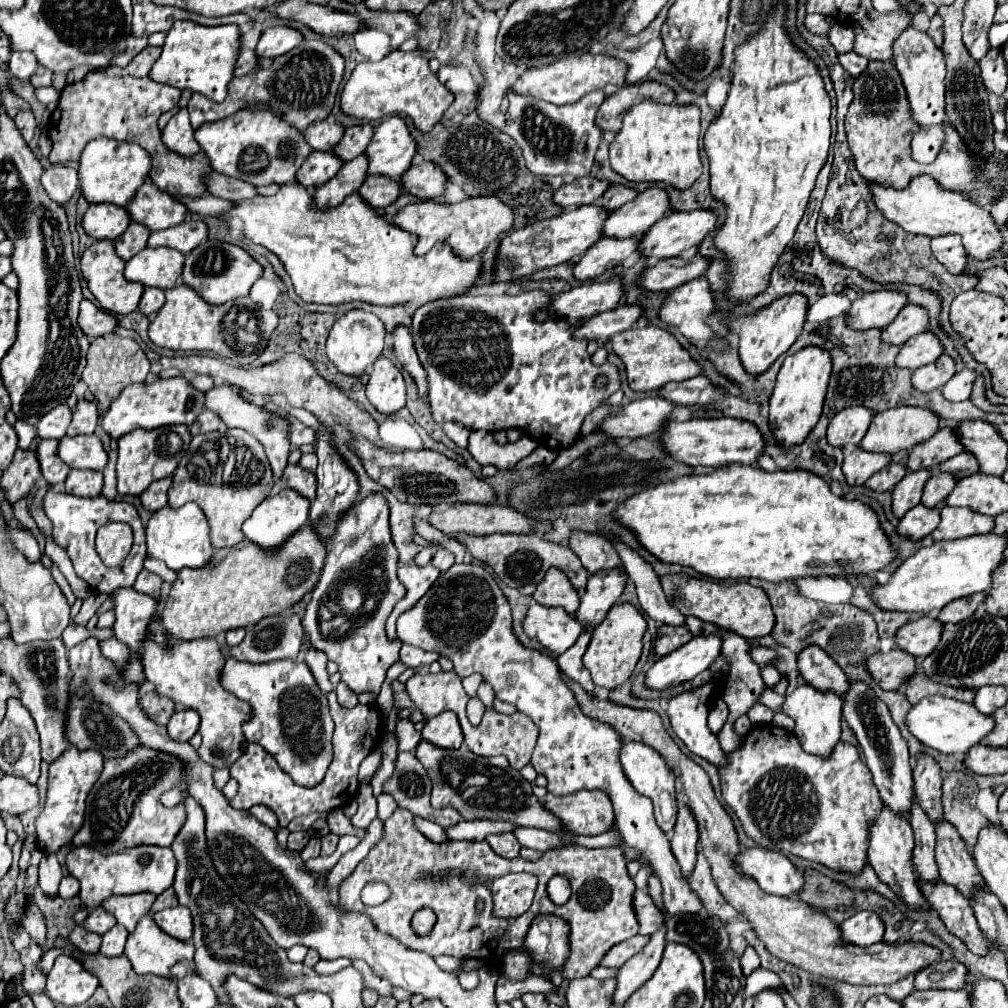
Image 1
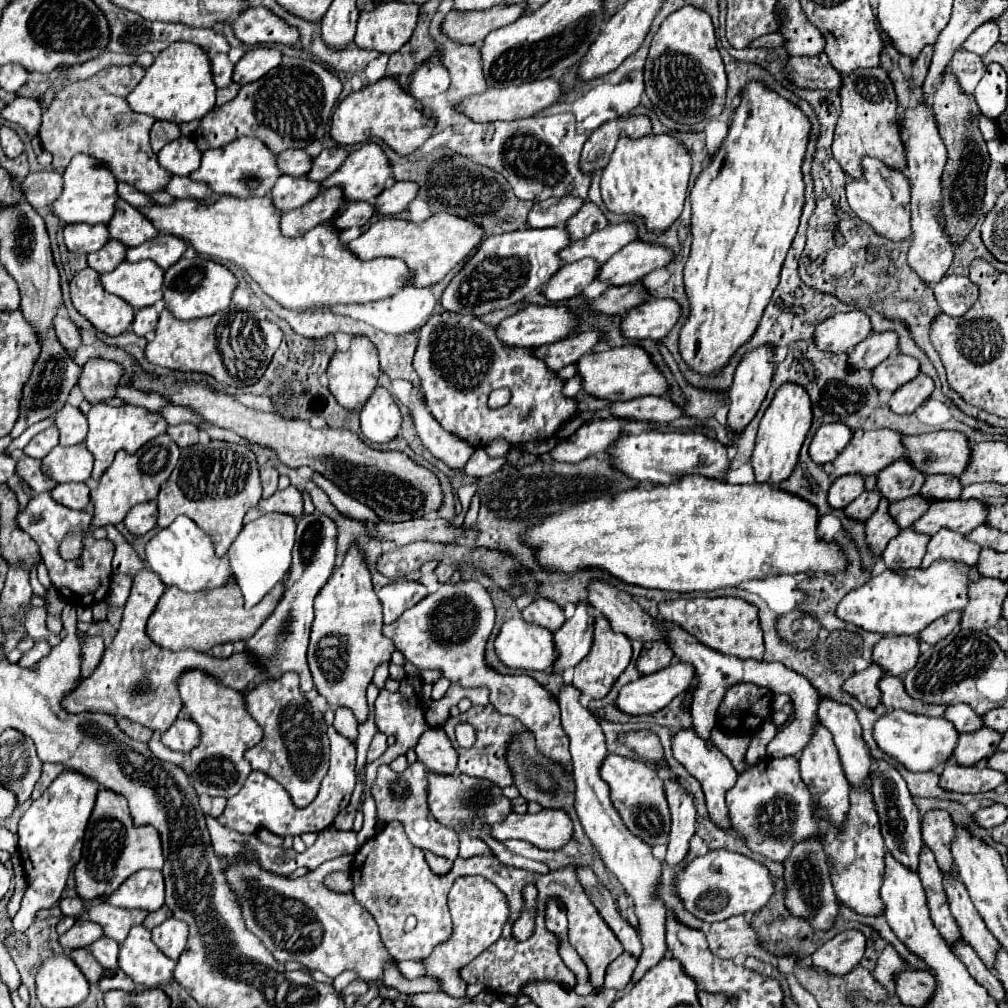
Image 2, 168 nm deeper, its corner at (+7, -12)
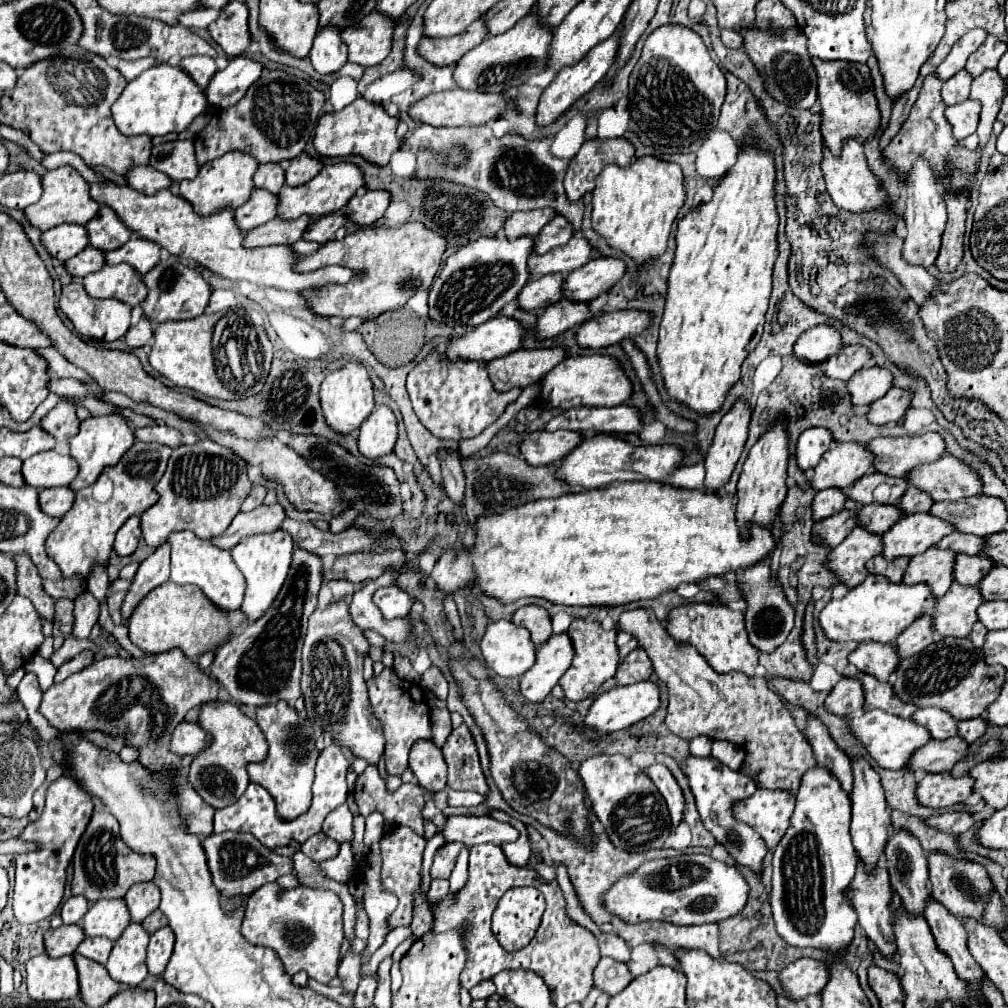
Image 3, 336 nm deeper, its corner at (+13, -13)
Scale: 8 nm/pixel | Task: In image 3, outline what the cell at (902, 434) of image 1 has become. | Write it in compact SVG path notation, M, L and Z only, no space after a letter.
M838 442L834 444L814 468L812 486L824 488L846 488L858 478L872 470L872 452L860 442Z

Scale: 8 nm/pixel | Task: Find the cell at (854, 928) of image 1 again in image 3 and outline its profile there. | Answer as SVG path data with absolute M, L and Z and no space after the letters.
M800 958L780 972L780 982L790 992L790 1000L820 994L820 990L828 984L828 964L814 958Z

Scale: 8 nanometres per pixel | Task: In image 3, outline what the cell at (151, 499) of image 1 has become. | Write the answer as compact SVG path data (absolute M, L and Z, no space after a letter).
M132 516L128 518L128 522L118 530L116 534L116 542L114 542L114 550L120 556L130 556L142 536L142 528L140 528L140 516Z

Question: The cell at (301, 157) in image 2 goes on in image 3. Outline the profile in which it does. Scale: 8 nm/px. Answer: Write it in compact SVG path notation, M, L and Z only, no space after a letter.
M260 164L254 174L254 184L256 188L264 188L278 194L284 186L284 174L286 172L280 164Z

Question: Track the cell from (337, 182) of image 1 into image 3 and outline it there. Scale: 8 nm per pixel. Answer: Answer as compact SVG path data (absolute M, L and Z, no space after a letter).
M274 218L256 230L246 232L244 246L270 246L270 244L294 244L302 238L308 228L310 218L296 218L292 222L284 222L284 218Z

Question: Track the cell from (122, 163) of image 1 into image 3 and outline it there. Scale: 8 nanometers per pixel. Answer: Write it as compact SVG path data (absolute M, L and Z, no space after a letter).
M60 166L56 170L46 172L42 176L42 186L44 186L42 198L24 210L30 224L40 228L42 232L58 226L58 224L64 224L64 222L74 222L74 224L84 226L96 216L96 210L100 210L100 204L92 202L92 196L88 194L90 184L72 166Z

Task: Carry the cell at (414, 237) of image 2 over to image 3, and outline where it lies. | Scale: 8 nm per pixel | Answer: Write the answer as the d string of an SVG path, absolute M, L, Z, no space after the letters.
M406 222L398 228L364 226L348 234L344 240L324 244L316 254L300 258L296 270L310 272L330 265L348 266L354 272L362 270L362 278L356 278L344 286L324 286L310 308L320 316L376 318L386 310L402 308L418 290L428 290L446 248L446 236L426 228L422 222Z

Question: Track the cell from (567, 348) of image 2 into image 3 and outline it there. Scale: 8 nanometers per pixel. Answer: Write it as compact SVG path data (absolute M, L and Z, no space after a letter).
M536 348L516 350L508 356L488 362L488 374L496 390L510 390L514 386L526 388L542 380L556 364L566 358L566 348Z

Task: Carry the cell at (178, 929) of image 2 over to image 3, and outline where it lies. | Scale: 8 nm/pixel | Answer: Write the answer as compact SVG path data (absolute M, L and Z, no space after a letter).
M164 926L150 934L150 944L148 944L148 970L150 974L162 974L174 948L174 934L170 926Z

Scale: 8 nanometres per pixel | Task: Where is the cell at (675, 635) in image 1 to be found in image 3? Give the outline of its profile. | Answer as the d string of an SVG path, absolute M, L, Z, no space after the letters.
M636 648L618 666L614 678L618 680L618 686L626 686L626 684L648 680L652 676L652 672L654 672L654 668L652 668L648 654L642 648Z

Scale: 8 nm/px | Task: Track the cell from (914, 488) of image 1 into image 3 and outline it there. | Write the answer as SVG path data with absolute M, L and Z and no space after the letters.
M856 526L842 544L838 544L830 554L830 570L838 574L838 578L852 586L858 586L866 576L866 562L882 552L882 534L872 534L862 526Z

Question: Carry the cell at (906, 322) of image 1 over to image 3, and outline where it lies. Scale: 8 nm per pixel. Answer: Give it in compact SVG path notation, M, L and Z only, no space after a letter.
M852 344L852 346L844 346L836 356L828 358L824 364L824 372L830 378L838 378L838 380L848 380L852 374L856 374L860 368L868 366L872 360L870 350L866 350L860 344Z

